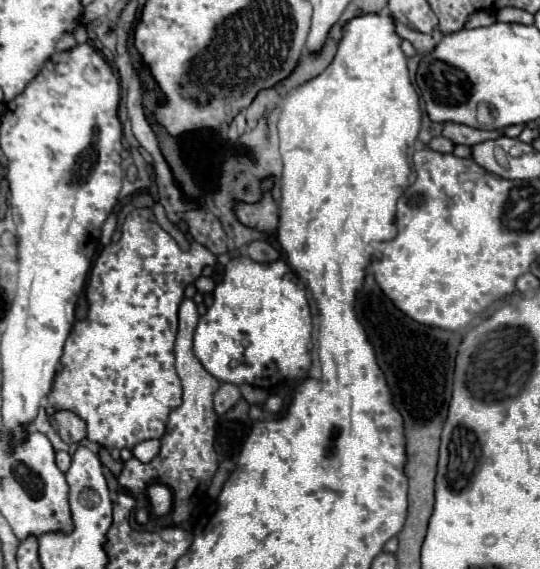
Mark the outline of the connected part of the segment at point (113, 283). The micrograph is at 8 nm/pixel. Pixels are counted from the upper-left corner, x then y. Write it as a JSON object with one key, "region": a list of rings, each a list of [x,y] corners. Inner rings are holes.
{"region":[[[133,210],[121,228],[121,240],[115,244],[109,244],[103,248],[103,252],[99,254],[99,258],[95,260],[93,268],[91,268],[91,276],[89,276],[89,286],[87,286],[87,300],[89,300],[89,312],[85,320],[75,322],[67,342],[65,342],[65,352],[61,358],[61,370],[55,376],[55,384],[53,390],[49,394],[49,406],[47,406],[47,414],[53,418],[53,414],[57,414],[57,410],[69,410],[75,412],[77,416],[81,416],[86,423],[87,439],[105,446],[105,448],[133,448],[137,442],[147,440],[147,438],[161,438],[165,432],[165,420],[169,416],[169,412],[173,408],[177,408],[181,404],[181,384],[175,372],[175,354],[173,354],[173,346],[175,346],[175,336],[177,336],[179,324],[179,304],[183,302],[183,292],[187,284],[193,284],[205,266],[217,264],[217,256],[211,254],[205,246],[195,244],[195,252],[187,250],[183,252],[177,242],[165,232],[161,230],[161,226],[155,222],[155,216],[151,210]]]}

